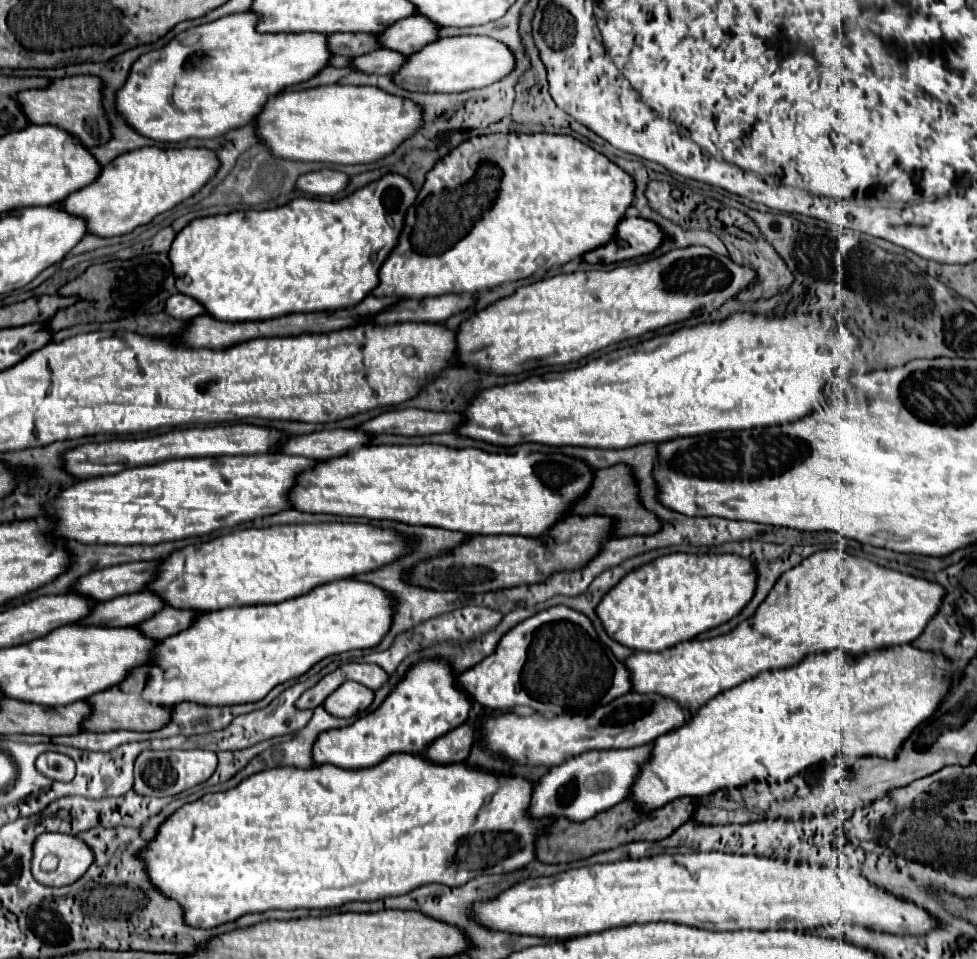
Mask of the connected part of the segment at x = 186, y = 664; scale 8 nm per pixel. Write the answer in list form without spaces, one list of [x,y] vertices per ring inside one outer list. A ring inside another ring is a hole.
[[[353,578],[323,584],[311,590],[309,594],[279,604],[233,606],[215,612],[205,612],[197,616],[195,624],[187,628],[187,632],[179,632],[159,642],[153,660],[159,670],[151,674],[149,682],[143,686],[143,692],[145,696],[165,706],[179,704],[185,700],[215,706],[257,702],[265,698],[273,686],[305,674],[313,664],[327,656],[377,646],[389,630],[391,598],[387,598],[387,592],[383,592],[383,588],[375,588],[375,584],[363,584]]]

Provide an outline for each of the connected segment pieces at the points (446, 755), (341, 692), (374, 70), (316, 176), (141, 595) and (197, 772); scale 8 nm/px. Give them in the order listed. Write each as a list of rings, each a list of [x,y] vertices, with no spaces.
[[[461,724],[459,728],[447,732],[427,748],[425,758],[433,764],[459,764],[467,760],[473,744],[471,730],[473,728],[469,724]]]
[[[349,680],[349,682],[343,682],[331,696],[327,696],[323,706],[333,716],[349,718],[367,710],[373,702],[373,694],[375,692],[371,688],[363,688],[363,684]]]
[[[381,48],[355,58],[355,68],[367,74],[393,74],[399,72],[399,66],[403,66],[405,62],[407,56],[403,56],[401,52],[389,52],[389,48]]]
[[[319,170],[319,172],[309,172],[303,174],[297,180],[297,188],[315,196],[335,196],[337,192],[345,190],[345,186],[349,184],[349,176],[345,172],[339,170]]]
[[[141,590],[127,596],[117,596],[107,602],[99,602],[91,616],[81,620],[79,624],[95,624],[95,626],[139,626],[143,620],[155,616],[155,612],[163,610],[167,604],[151,590]]]
[[[163,750],[141,752],[135,760],[135,786],[133,790],[143,796],[175,796],[189,790],[207,778],[217,768],[217,754],[209,750]]]

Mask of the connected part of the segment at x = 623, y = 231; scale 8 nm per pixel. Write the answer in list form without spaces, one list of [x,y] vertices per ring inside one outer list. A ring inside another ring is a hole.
[[[623,218],[617,224],[615,236],[595,252],[601,254],[601,260],[605,264],[611,264],[651,254],[661,244],[661,240],[663,234],[653,222],[643,218]]]

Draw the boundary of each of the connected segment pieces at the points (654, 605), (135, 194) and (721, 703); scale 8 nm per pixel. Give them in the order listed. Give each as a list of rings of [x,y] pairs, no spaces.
[[[667,554],[629,572],[597,606],[605,632],[631,650],[661,652],[725,624],[753,598],[755,568],[735,554]]]
[[[139,148],[103,166],[99,180],[67,196],[63,208],[75,216],[83,216],[89,234],[103,238],[121,236],[197,194],[215,176],[219,166],[217,154],[209,148]]]
[[[907,644],[869,652],[867,656],[827,652],[807,656],[807,660],[795,668],[763,672],[755,676],[755,680],[739,684],[739,688],[731,688],[731,692],[721,692],[715,700],[709,700],[703,708],[693,712],[689,722],[679,730],[655,738],[651,756],[637,772],[627,800],[631,800],[635,808],[655,810],[671,800],[705,796],[719,788],[739,788],[739,784],[761,780],[783,782],[809,768],[809,764],[825,762],[843,752],[845,756],[895,758],[907,736],[925,722],[937,710],[943,696],[949,694],[953,676],[955,668],[943,656]]]

